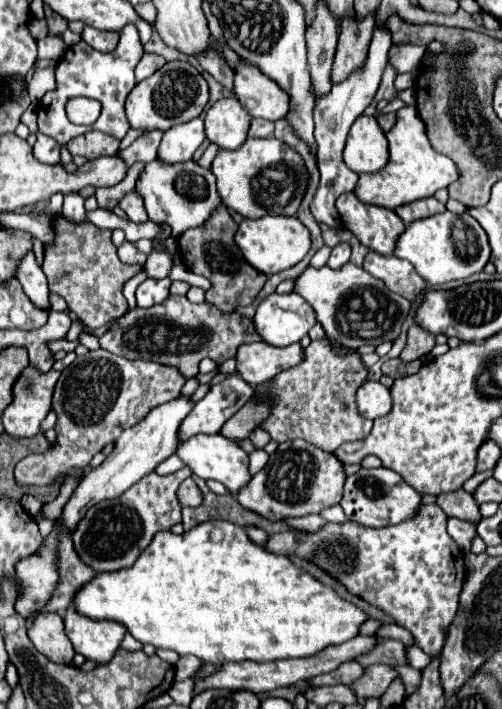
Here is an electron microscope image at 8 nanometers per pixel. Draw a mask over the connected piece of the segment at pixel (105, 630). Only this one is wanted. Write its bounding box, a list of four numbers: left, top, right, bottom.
[65,608,125,666]

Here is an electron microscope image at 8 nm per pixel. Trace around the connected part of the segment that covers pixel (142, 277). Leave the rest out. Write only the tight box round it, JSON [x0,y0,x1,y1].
[122,269,147,310]

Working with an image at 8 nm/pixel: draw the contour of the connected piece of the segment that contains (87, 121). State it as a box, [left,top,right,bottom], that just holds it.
[65,96,101,125]

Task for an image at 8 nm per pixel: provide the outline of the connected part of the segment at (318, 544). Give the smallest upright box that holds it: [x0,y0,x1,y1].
[263,504,465,656]

